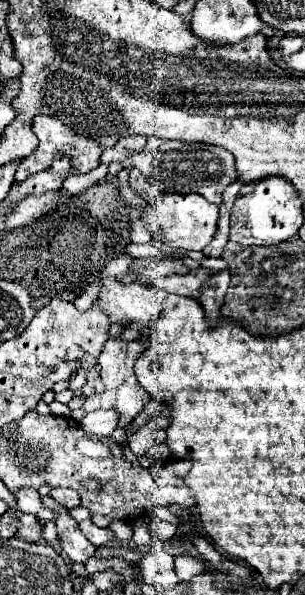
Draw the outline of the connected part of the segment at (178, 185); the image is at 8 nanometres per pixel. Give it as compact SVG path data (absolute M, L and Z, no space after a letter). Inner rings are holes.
M206 146L196 150L156 150L156 152L142 152L134 154L132 164L140 168L140 172L148 178L148 182L160 190L160 192L200 192L206 200L220 204L222 202L222 192L224 188L238 178L236 168L234 168L234 156L220 148L220 146Z

